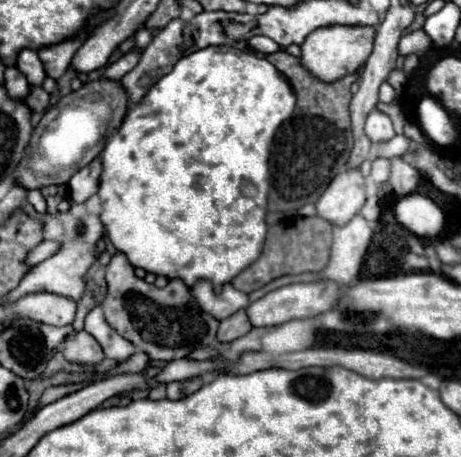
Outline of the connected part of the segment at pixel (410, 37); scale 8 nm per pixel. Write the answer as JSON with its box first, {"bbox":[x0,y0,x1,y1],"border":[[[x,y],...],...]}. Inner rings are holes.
{"bbox":[398,29,432,55],"border":[[[416,29],[416,31],[410,31],[406,33],[402,39],[400,39],[400,45],[398,45],[398,51],[400,55],[412,55],[412,53],[420,53],[420,51],[428,51],[432,47],[432,39],[422,31],[422,29]]]}

